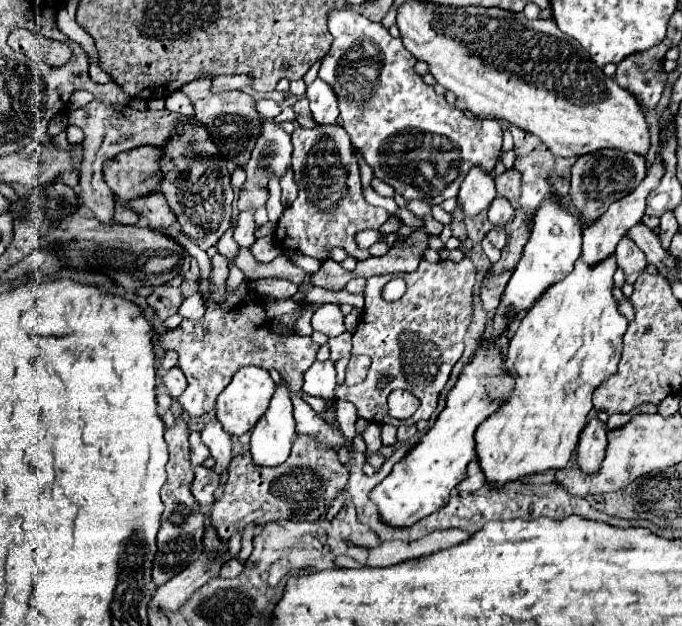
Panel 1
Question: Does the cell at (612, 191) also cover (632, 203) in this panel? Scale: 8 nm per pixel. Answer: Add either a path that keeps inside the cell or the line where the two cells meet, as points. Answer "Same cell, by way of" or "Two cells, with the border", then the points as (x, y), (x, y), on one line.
Two cells, with the border (591, 225), (591, 222), (599, 219), (609, 209), (609, 206), (613, 205), (613, 202), (618, 202), (621, 198), (635, 190), (645, 177), (647, 170)

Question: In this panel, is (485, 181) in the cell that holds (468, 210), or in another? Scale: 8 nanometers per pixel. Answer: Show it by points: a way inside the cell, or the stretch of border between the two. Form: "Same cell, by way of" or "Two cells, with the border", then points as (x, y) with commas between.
Same cell, by way of (477, 197)

